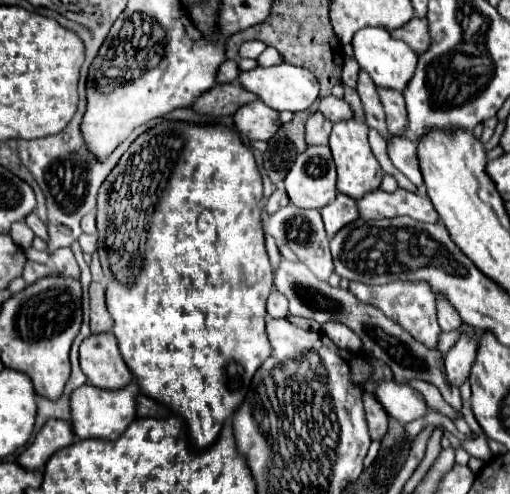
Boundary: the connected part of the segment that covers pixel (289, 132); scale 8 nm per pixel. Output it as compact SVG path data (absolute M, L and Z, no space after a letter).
M314 102L312 108L298 112L292 122L282 124L278 134L274 134L274 138L268 140L268 150L264 154L264 168L274 184L282 184L290 166L294 166L298 154L308 148L304 140L306 120L314 114L316 106L318 102Z

